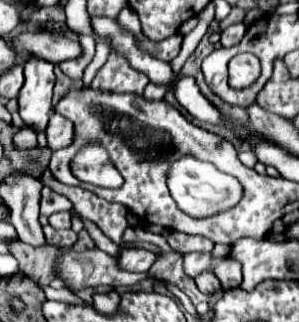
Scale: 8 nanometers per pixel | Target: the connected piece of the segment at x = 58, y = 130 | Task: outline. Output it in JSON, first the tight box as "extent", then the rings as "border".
{"extent":[46,113,74,151],"border":[[[52,113],[52,119],[50,119],[48,131],[46,131],[46,139],[48,139],[48,147],[52,151],[66,149],[74,141],[74,125],[68,119],[64,119],[62,115]]]}

